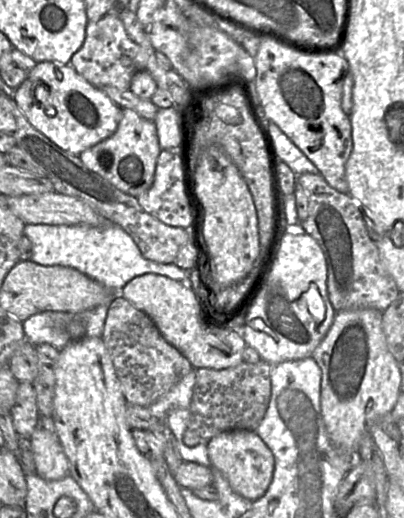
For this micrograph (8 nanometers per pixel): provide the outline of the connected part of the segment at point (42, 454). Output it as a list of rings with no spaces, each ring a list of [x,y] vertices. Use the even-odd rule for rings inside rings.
[[[36,428],[30,439],[35,473],[45,480],[59,480],[69,474],[69,463],[56,436]]]

